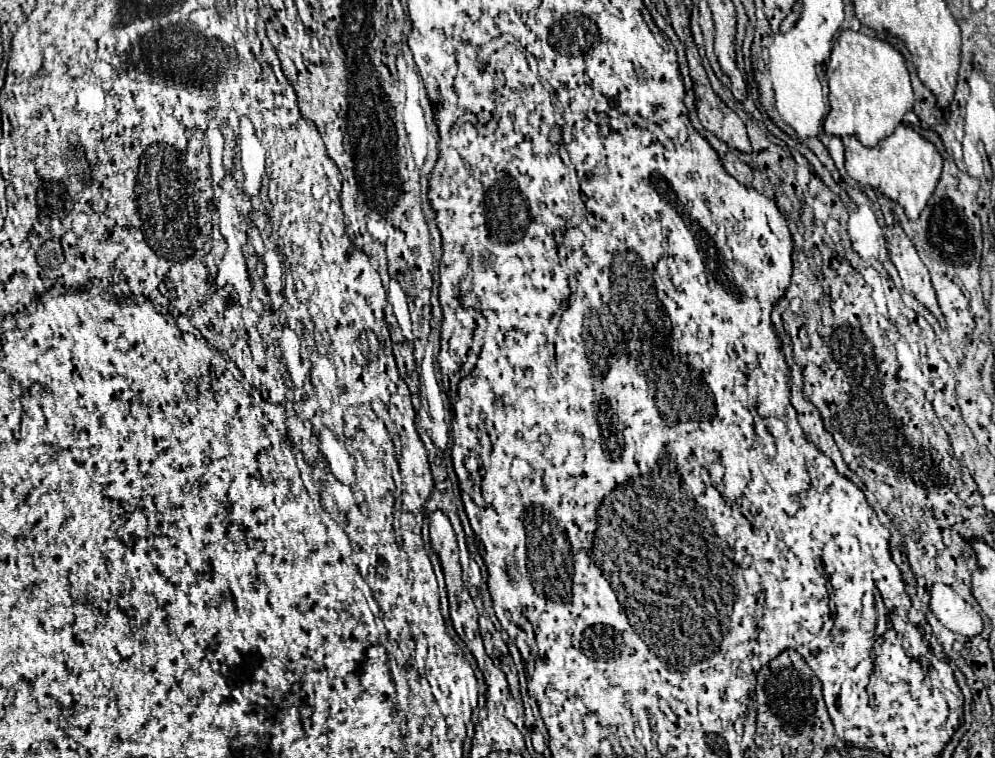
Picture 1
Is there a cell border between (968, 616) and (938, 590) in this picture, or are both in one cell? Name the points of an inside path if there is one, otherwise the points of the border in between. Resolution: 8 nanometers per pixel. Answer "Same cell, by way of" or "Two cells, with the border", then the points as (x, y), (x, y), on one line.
Same cell, by way of (952, 606)

